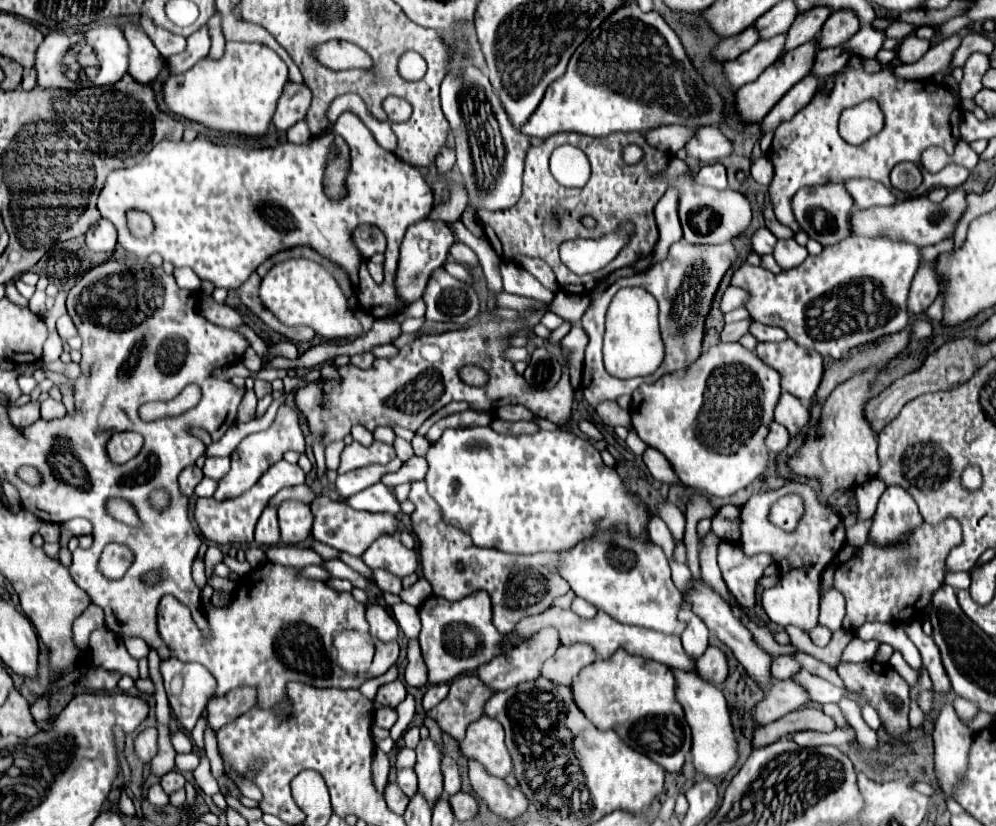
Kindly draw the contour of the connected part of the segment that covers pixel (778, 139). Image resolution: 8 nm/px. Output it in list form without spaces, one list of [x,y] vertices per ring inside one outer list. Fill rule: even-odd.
[[[851,56],[847,66],[837,72],[833,88],[825,98],[825,86],[815,92],[815,98],[793,116],[793,120],[783,122],[775,134],[771,148],[767,152],[773,164],[775,176],[769,184],[769,198],[775,208],[775,216],[781,224],[791,226],[797,232],[797,222],[791,212],[791,196],[803,186],[815,186],[825,182],[843,182],[849,178],[871,178],[883,182],[891,188],[897,200],[905,200],[907,194],[899,192],[889,182],[889,172],[895,164],[909,160],[919,166],[921,152],[929,146],[943,146],[945,152],[953,154],[959,142],[959,100],[939,82],[931,80],[903,80],[895,78],[891,68],[881,68],[879,72],[867,72],[859,56]],[[875,98],[883,106],[885,126],[877,136],[867,142],[853,146],[839,136],[839,114],[847,106],[855,106],[863,100]]]

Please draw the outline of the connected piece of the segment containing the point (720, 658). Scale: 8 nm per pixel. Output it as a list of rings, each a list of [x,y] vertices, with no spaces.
[[[709,646],[707,652],[699,658],[699,662],[695,662],[695,670],[699,672],[699,676],[709,682],[709,684],[723,684],[725,678],[727,678],[727,672],[729,672],[729,666],[727,666],[727,658],[725,654],[715,648],[715,646]]]

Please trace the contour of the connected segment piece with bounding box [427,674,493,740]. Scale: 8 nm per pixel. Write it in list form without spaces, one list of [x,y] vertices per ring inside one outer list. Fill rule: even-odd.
[[[463,674],[451,682],[447,698],[427,712],[439,728],[455,740],[463,740],[465,728],[483,716],[483,704],[493,694],[475,674]]]

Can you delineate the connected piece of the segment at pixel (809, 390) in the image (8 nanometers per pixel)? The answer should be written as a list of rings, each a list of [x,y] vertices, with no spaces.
[[[793,340],[759,342],[755,354],[781,374],[781,390],[811,404],[823,378],[823,358],[815,350],[799,348]]]

